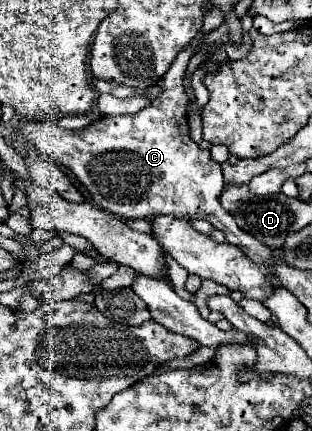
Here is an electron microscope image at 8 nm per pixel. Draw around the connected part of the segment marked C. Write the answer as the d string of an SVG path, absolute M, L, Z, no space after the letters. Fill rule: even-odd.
M198 48L182 50L160 82L166 90L156 100L152 100L150 106L142 108L140 112L136 112L132 116L102 116L102 118L98 118L98 122L92 122L90 126L86 126L82 130L64 130L52 122L18 122L18 126L16 126L18 134L24 140L32 142L38 150L46 152L52 160L56 160L64 168L68 168L76 176L78 184L90 194L92 202L98 208L112 212L116 216L122 216L122 218L130 218L130 220L152 218L152 216L160 216L160 214L172 214L172 216L184 218L184 220L202 218L202 220L208 220L214 228L222 230L226 234L226 240L230 244L236 244L238 248L242 248L254 262L270 262L272 250L268 246L264 246L262 242L258 242L254 236L242 232L236 226L234 218L226 210L222 210L222 206L218 202L222 188L224 188L222 168L218 162L212 160L210 150L202 150L188 134L186 106L190 100L182 88L182 78L188 68L188 60L196 52L198 52Z

